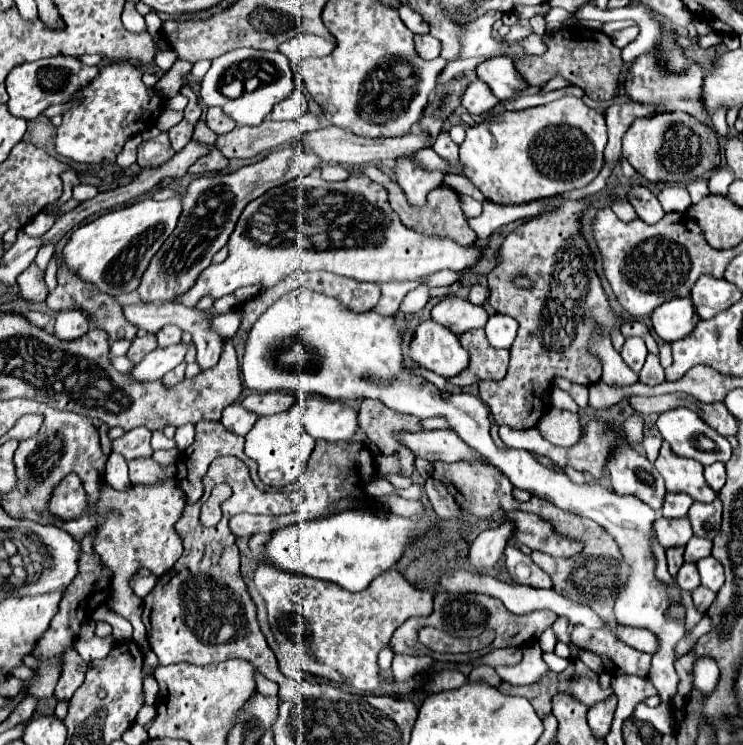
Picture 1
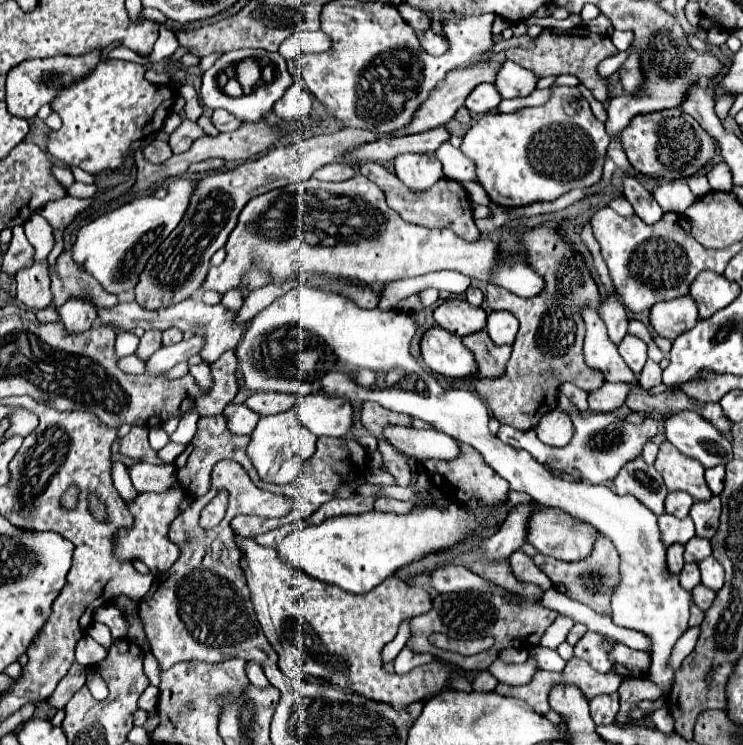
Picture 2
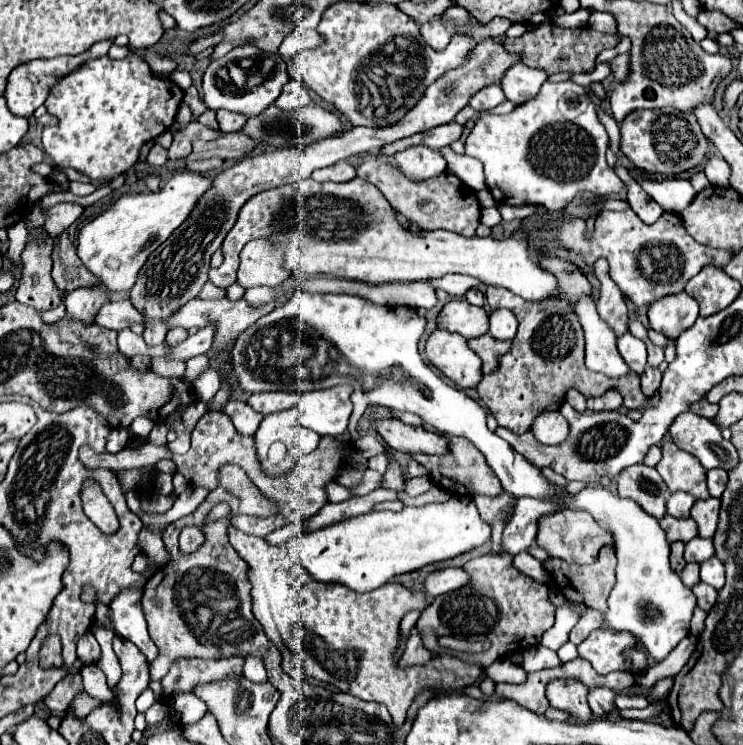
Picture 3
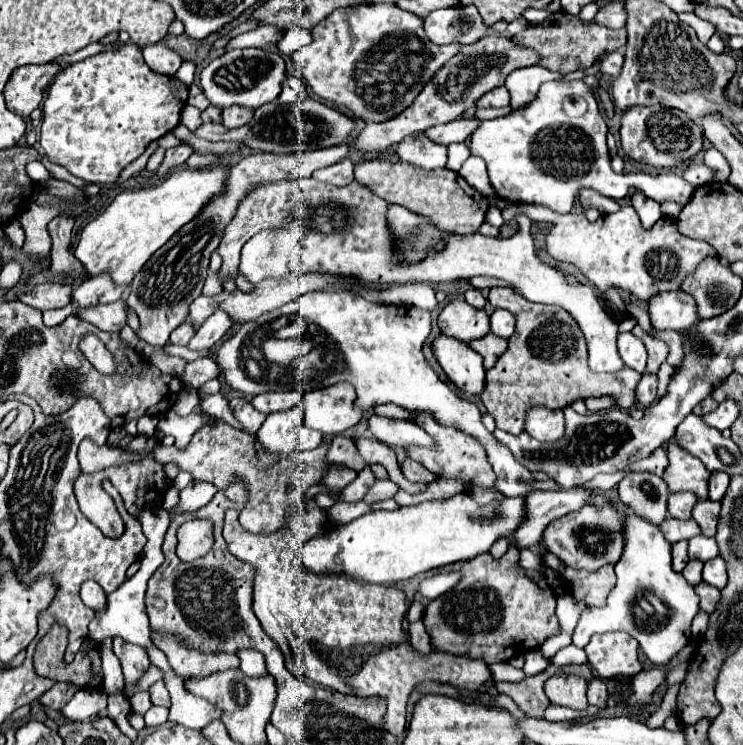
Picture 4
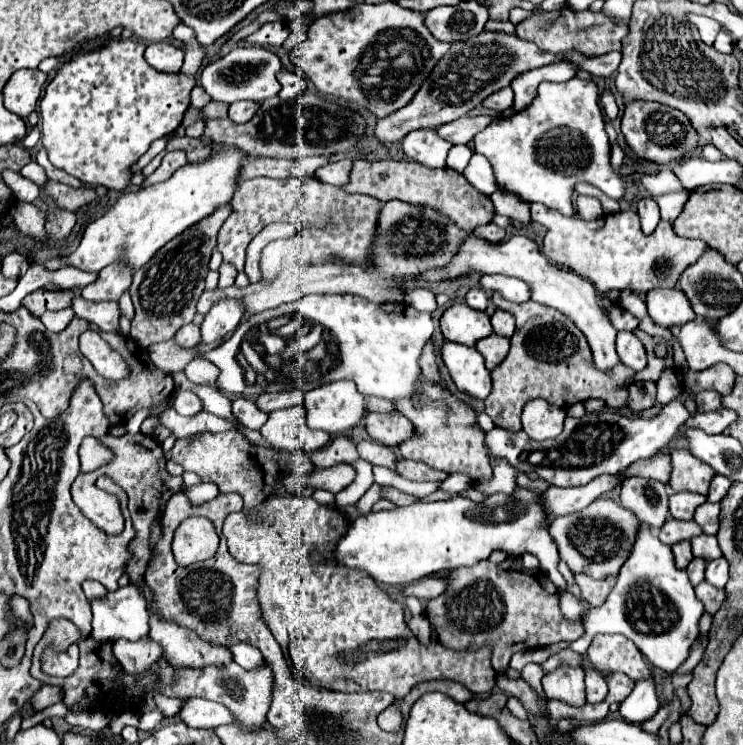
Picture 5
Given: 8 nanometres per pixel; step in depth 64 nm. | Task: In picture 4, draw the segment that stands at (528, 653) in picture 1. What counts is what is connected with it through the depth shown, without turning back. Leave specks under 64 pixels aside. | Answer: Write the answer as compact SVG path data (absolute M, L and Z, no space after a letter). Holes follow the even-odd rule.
M498 662L490 666L494 682L520 682L524 678L522 670L514 668L510 662Z

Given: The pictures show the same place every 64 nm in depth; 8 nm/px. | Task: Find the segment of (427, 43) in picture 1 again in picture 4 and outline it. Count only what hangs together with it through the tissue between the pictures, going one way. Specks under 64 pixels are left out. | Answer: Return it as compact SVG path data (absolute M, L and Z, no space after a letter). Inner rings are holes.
M462 6L460 10L446 8L428 14L424 18L424 32L430 42L442 46L452 42L472 44L486 36L490 28L484 26L476 6Z

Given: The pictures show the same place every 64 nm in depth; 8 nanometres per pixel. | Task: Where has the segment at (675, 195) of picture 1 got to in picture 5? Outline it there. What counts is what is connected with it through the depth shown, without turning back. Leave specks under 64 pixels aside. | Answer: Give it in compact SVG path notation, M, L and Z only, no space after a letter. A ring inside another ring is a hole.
M572 78L560 84L544 82L538 86L538 96L528 108L508 118L494 120L476 134L474 152L488 158L498 188L518 196L524 202L540 202L564 216L576 213L572 205L572 192L580 182L600 188L614 200L624 198L628 184L642 184L652 198L672 192L688 194L670 168L664 168L658 176L620 176L612 170L610 144L604 130L606 122L598 106L598 96L600 90L592 80Z

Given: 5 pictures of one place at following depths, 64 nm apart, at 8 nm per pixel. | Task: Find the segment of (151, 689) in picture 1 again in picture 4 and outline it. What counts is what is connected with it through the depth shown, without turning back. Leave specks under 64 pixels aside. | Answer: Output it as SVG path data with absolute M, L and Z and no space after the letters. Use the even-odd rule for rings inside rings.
M136 692L136 694L130 698L130 704L132 704L134 712L146 714L148 708L152 706L152 702L150 702L150 692Z

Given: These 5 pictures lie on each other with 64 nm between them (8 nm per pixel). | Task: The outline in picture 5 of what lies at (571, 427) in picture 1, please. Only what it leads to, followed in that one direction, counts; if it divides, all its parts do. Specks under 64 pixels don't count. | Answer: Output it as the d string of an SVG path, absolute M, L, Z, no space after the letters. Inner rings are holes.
M532 400L524 406L522 412L522 430L532 440L548 440L556 438L562 432L562 424L566 418L566 410L548 404L546 400Z

